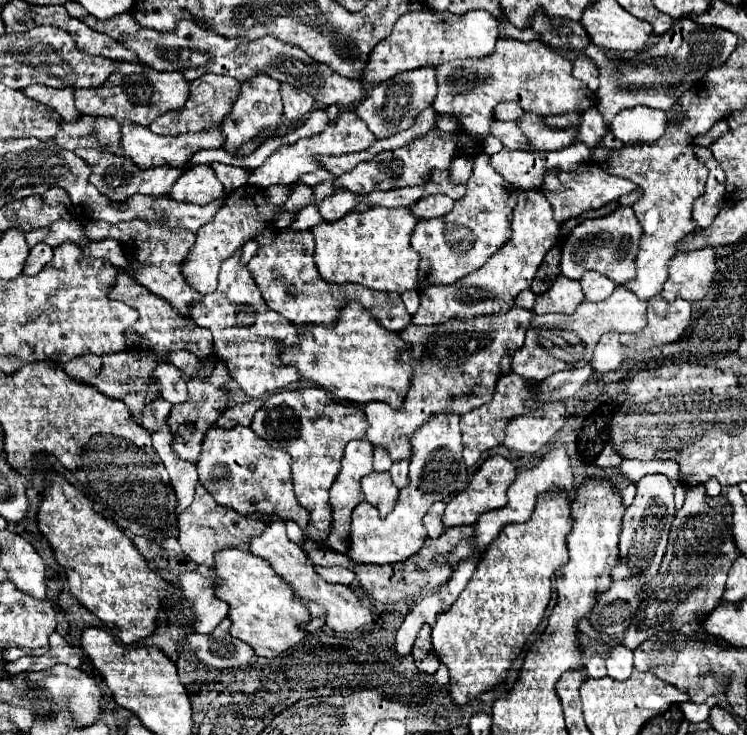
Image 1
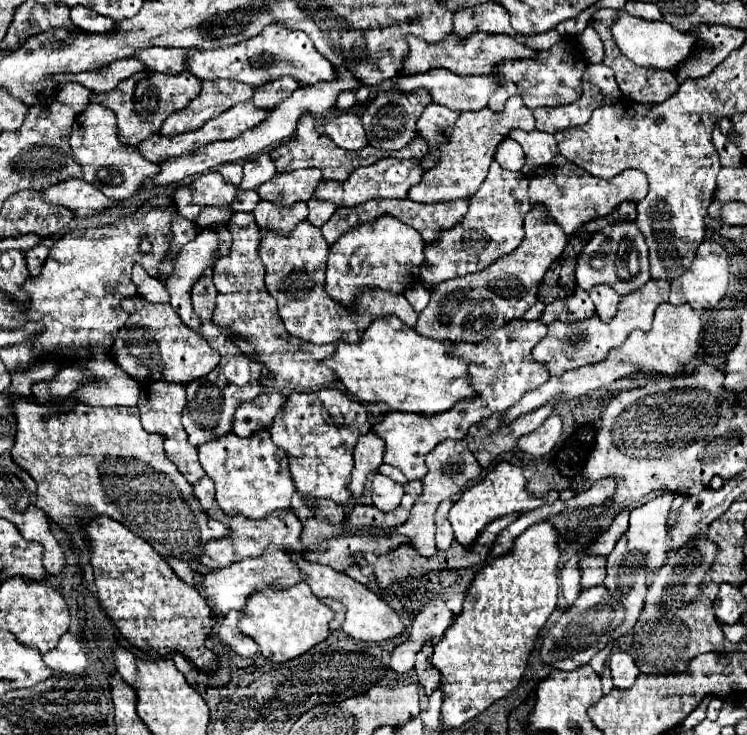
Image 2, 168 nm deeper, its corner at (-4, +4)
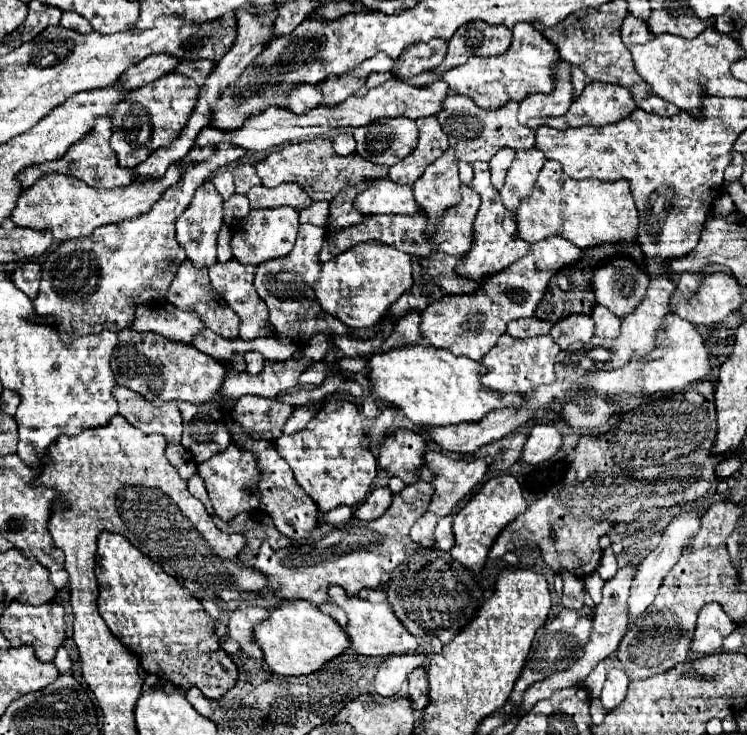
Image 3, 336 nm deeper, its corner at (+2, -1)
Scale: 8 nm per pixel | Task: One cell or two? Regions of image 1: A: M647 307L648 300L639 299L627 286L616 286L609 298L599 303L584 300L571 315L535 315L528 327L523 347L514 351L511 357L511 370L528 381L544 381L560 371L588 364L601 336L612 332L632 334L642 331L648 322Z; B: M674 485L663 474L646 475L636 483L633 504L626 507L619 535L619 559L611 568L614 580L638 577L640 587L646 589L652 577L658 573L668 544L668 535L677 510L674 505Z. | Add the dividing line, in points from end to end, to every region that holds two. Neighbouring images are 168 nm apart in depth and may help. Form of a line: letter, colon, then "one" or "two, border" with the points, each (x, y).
A: one
B: one

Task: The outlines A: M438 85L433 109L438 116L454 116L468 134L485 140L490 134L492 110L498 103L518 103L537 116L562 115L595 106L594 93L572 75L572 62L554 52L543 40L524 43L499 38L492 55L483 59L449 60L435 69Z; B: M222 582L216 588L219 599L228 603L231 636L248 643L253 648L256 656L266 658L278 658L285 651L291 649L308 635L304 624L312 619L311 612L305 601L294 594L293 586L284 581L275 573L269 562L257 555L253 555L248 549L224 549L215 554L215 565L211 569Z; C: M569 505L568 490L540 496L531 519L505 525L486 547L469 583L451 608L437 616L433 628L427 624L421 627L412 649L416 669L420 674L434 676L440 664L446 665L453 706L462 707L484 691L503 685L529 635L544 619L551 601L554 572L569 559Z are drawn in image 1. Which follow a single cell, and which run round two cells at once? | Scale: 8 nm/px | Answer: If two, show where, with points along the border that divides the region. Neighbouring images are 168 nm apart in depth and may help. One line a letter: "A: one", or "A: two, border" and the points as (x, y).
A: one
B: one
C: two, border (432, 628), (430, 642), (432, 650), (440, 663)

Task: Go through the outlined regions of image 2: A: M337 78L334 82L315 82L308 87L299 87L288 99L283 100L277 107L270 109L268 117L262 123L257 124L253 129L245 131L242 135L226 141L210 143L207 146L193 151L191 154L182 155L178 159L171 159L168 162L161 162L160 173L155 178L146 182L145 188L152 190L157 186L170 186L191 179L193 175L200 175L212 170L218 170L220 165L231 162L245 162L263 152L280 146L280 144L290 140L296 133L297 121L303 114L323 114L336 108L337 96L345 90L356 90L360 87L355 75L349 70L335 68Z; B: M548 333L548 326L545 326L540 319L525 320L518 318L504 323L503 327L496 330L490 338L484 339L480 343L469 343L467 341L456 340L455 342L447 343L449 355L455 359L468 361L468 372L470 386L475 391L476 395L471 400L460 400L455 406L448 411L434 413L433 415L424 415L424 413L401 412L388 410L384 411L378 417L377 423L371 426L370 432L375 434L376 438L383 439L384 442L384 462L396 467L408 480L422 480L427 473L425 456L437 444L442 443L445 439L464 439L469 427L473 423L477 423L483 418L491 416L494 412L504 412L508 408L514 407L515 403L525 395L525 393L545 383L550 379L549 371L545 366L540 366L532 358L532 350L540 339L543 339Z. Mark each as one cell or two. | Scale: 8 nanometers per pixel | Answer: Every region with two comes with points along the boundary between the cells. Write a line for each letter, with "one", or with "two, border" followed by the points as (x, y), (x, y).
A: one
B: one

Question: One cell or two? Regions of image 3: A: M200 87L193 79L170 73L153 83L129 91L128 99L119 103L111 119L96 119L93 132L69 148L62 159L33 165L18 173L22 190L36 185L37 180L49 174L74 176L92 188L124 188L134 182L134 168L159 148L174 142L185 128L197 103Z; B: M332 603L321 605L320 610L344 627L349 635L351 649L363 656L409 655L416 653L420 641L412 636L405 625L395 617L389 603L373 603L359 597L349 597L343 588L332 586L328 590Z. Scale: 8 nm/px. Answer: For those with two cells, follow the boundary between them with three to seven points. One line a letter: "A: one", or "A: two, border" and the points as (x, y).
A: two, border (110, 119), (111, 134), (109, 144), (114, 152), (115, 159), (122, 167), (133, 169)
B: two, border (332, 603), (336, 604), (346, 615), (346, 627)

